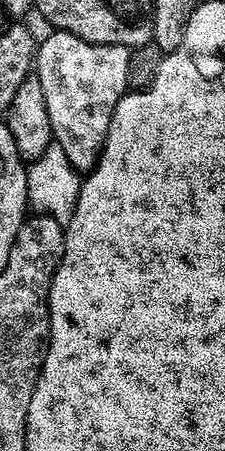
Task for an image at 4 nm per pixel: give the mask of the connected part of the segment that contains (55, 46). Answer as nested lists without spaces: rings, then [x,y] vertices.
[[[66,30],[49,33],[35,50],[35,77],[43,90],[53,142],[63,148],[74,169],[88,172],[101,157],[113,113],[127,92],[131,50],[88,42]]]

